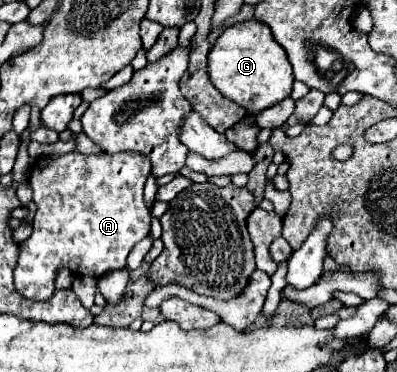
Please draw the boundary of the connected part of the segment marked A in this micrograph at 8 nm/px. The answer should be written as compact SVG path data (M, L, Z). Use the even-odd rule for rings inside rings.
M71 151L63 157L35 161L29 185L37 211L31 221L31 237L19 243L17 291L27 299L45 301L55 291L53 281L61 267L89 277L125 267L133 245L147 237L151 229L151 211L143 203L143 185L149 175L151 161L141 153L83 155Z

